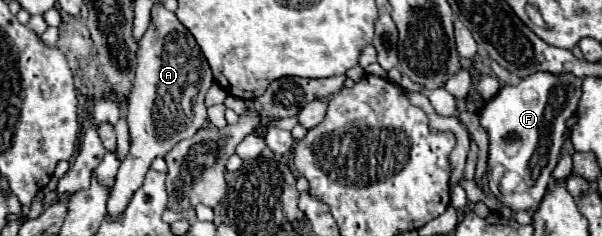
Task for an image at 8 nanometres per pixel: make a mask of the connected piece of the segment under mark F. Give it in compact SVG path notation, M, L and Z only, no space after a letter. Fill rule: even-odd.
M537 72L535 76L521 80L519 86L503 86L497 96L487 100L481 108L479 116L491 142L487 170L489 188L513 212L535 210L541 204L551 172L559 160L563 140L567 138L565 120L575 114L581 98L581 84L583 80L571 74L551 76L547 72ZM505 174L517 176L517 186L509 192L501 190Z

